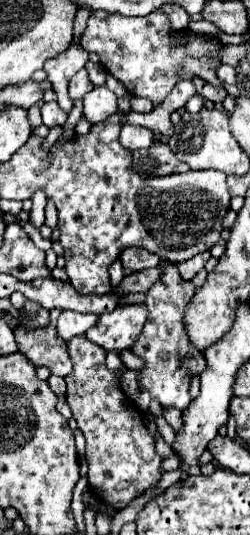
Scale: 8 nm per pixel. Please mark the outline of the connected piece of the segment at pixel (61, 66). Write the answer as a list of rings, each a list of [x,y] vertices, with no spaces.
[[[72,43],[64,53],[48,59],[44,63],[44,71],[48,73],[48,81],[54,87],[54,93],[58,97],[58,105],[64,109],[64,113],[70,113],[74,103],[68,97],[68,81],[76,71],[80,71],[88,61],[88,51],[84,51],[78,43]]]

